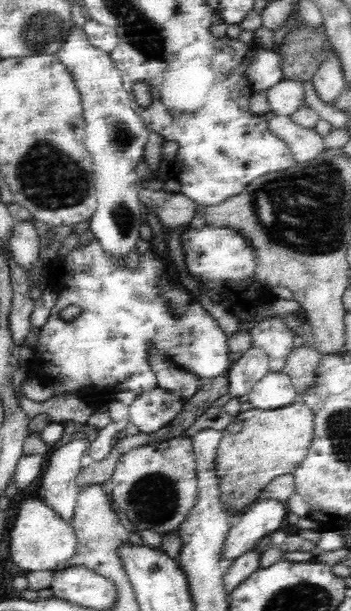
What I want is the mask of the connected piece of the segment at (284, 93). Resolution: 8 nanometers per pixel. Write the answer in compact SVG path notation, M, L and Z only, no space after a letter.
M282 80L266 92L274 115L291 116L304 105L305 89L299 81Z

